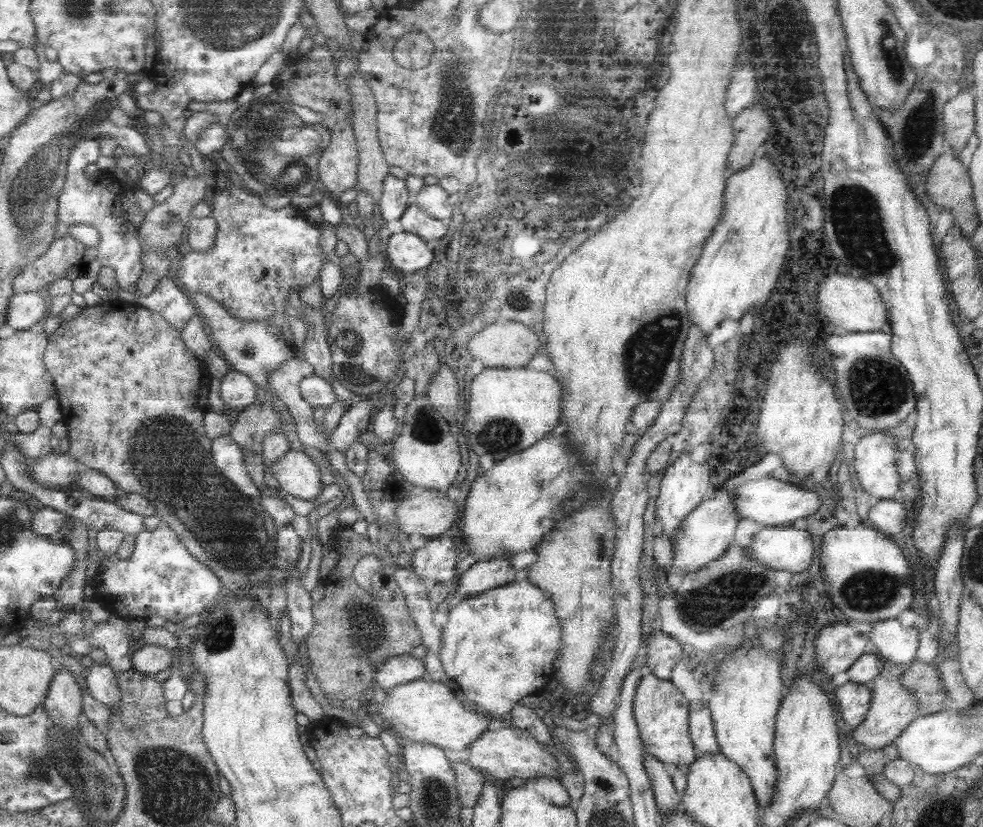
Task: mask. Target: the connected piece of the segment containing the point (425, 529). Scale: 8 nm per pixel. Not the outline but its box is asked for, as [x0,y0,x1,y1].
[396,491,464,539]

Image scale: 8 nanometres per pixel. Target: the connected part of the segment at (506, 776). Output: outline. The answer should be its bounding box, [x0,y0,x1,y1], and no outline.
[469,727,558,780]

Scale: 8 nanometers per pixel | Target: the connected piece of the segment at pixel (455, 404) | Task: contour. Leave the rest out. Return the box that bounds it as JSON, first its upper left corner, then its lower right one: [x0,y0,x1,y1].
[427,364,460,422]

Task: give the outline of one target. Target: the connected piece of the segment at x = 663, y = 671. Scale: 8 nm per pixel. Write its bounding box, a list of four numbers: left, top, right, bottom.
[646,631,682,681]

